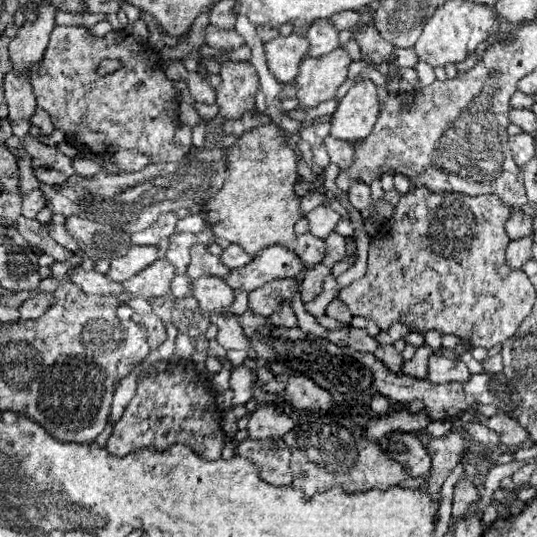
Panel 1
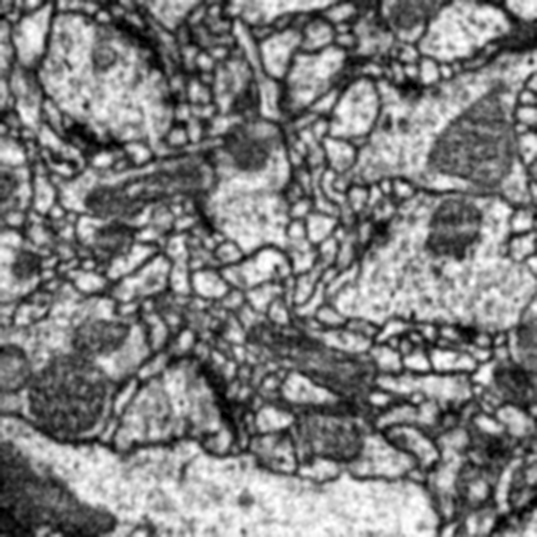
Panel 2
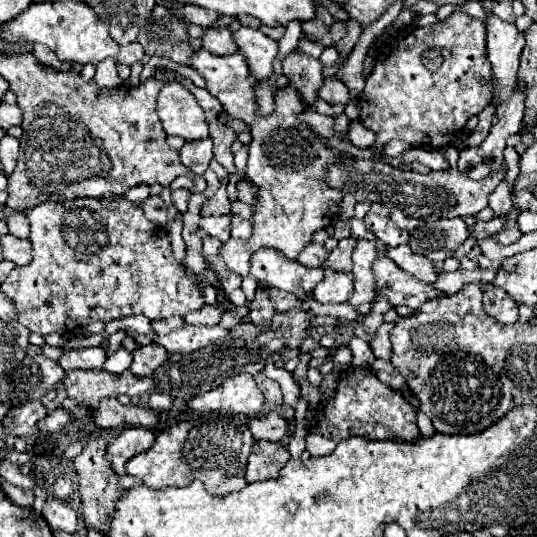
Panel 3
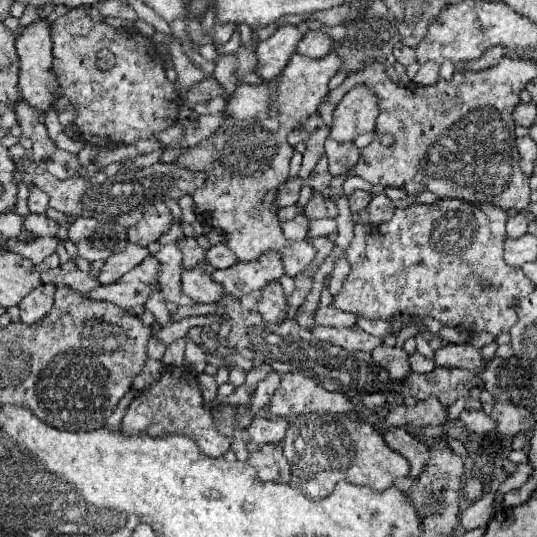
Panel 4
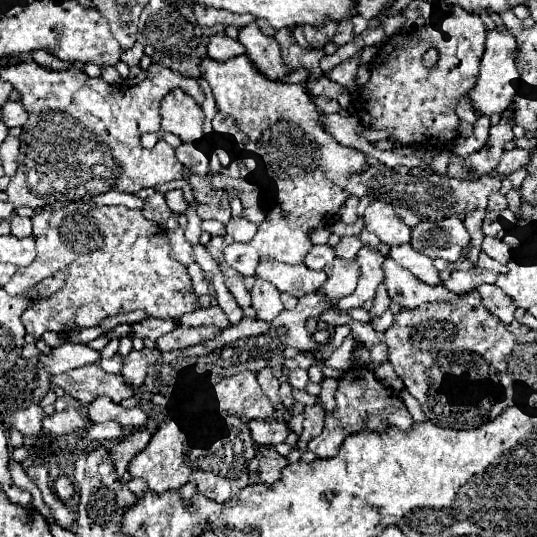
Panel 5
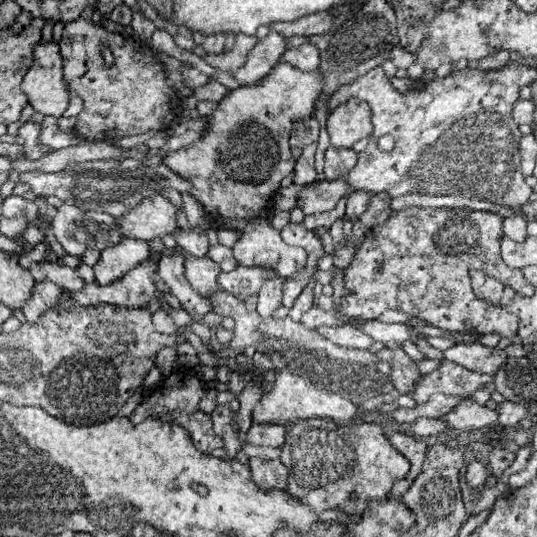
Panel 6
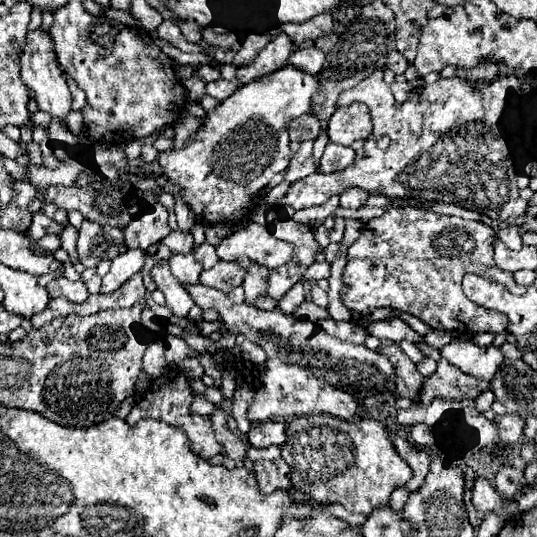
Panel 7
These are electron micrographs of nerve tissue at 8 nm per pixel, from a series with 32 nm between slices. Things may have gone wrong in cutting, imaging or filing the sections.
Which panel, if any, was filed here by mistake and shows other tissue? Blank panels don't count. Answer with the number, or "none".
none

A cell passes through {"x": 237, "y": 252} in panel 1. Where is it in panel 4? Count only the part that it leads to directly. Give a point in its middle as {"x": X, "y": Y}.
{"x": 218, "y": 256}

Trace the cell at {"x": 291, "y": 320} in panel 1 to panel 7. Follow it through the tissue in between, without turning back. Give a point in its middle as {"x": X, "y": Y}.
{"x": 255, "y": 284}

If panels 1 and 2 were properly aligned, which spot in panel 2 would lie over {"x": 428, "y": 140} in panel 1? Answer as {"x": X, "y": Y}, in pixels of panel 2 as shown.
{"x": 431, "y": 138}

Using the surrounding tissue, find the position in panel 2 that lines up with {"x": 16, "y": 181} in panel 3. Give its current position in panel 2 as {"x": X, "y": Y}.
{"x": 523, "y": 176}

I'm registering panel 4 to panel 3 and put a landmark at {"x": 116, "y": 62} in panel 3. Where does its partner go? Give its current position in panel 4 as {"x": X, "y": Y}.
{"x": 420, "y": 62}

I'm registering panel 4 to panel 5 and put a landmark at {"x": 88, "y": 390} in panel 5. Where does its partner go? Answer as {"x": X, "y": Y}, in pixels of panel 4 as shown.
{"x": 448, "y": 390}

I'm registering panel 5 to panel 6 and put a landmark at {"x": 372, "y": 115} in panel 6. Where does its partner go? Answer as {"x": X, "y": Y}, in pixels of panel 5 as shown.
{"x": 160, "y": 110}

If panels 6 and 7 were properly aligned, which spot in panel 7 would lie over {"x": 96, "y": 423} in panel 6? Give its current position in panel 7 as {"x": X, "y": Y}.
{"x": 90, "y": 427}

